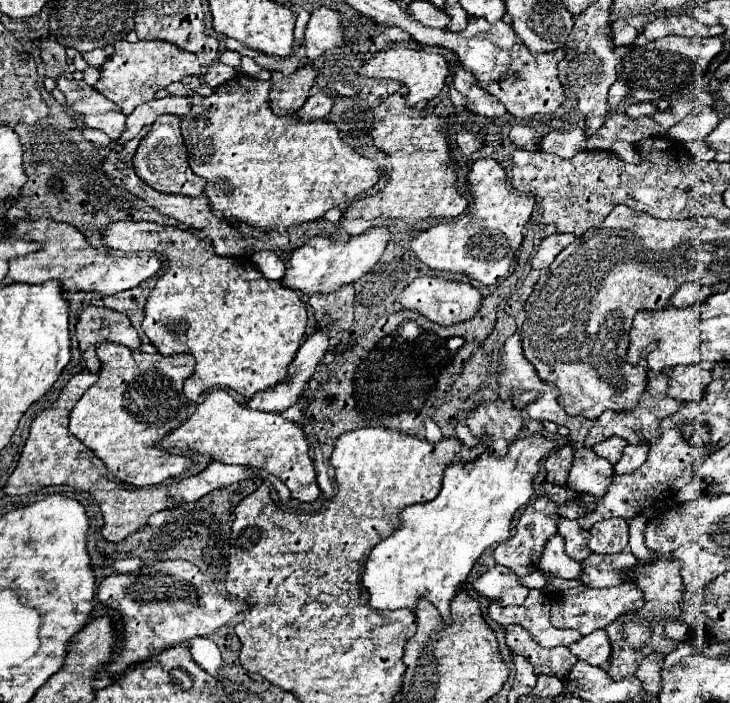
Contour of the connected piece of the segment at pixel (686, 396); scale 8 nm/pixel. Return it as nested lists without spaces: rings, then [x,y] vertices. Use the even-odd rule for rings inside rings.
[[[676,366],[664,370],[662,374],[668,376],[668,396],[680,402],[700,400],[706,384],[712,380],[712,374],[702,370],[700,366]]]

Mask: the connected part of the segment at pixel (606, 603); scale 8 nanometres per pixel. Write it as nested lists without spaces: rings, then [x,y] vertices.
[[[624,582],[620,586],[612,588],[588,588],[588,586],[578,586],[570,588],[558,594],[552,594],[552,624],[556,628],[572,628],[578,630],[582,636],[606,628],[614,620],[618,620],[624,614],[634,614],[638,608],[644,606],[644,594],[640,588],[636,588],[634,582]]]

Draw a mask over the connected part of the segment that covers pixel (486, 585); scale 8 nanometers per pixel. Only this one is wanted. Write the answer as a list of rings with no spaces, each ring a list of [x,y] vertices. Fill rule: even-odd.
[[[496,564],[494,568],[486,570],[476,582],[474,588],[490,598],[490,600],[500,600],[500,604],[504,606],[516,606],[522,604],[528,596],[528,588],[520,582],[520,576],[516,572],[512,572],[506,566]]]

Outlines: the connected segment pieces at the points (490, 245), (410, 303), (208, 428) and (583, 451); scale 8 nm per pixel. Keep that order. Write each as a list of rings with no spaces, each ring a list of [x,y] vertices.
[[[494,158],[476,160],[470,168],[468,180],[474,196],[468,214],[440,222],[440,228],[432,230],[434,238],[424,240],[420,232],[416,238],[412,238],[410,248],[416,258],[420,258],[432,270],[464,272],[482,284],[496,284],[508,274],[514,254],[522,244],[522,228],[532,214],[534,198],[514,196],[508,186],[506,168],[502,168]]]
[[[420,276],[404,288],[404,292],[400,294],[400,302],[404,308],[416,310],[432,322],[438,320],[438,324],[442,324],[442,326],[452,326],[452,324],[472,318],[478,312],[478,308],[482,304],[482,294],[476,286],[472,286],[468,282],[444,280],[444,278],[436,278],[436,276]]]
[[[220,388],[212,390],[206,400],[196,408],[196,412],[180,428],[170,432],[160,442],[160,446],[166,450],[196,450],[224,464],[262,468],[286,482],[292,498],[302,502],[314,502],[320,496],[314,462],[308,454],[308,440],[302,434],[302,428],[296,422],[286,420],[282,414],[250,410],[238,404],[226,390]]]
[[[576,448],[574,462],[568,476],[568,488],[582,496],[606,496],[608,484],[612,482],[612,464],[600,458],[590,448]]]

